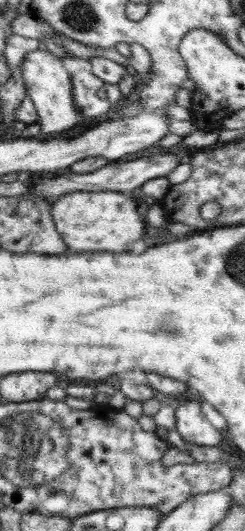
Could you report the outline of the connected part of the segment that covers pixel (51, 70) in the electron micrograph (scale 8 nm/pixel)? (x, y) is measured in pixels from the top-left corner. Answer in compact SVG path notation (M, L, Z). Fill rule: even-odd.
M38 47L24 54L19 69L21 69L27 96L33 101L37 110L37 123L40 124L42 133L46 135L62 133L86 119L74 105L71 73L64 68L59 57Z

